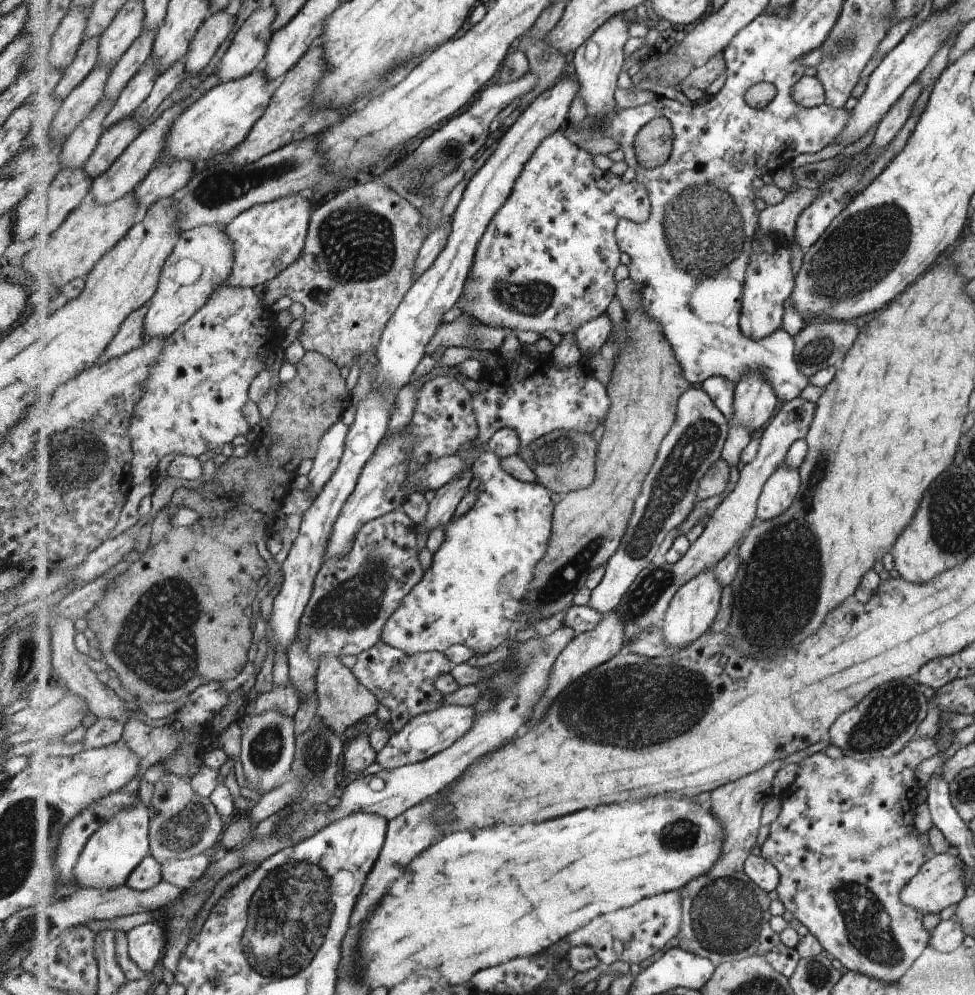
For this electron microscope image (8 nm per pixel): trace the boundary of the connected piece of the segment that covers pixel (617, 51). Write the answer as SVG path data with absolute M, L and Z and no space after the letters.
M623 14L613 16L609 22L601 26L592 38L589 38L583 46L579 46L574 53L573 63L576 75L581 82L579 97L585 103L586 118L593 118L593 132L601 135L607 129L609 116L618 110L615 104L615 90L617 80L621 74L621 68L625 64L625 44L629 40L629 20L623 18Z

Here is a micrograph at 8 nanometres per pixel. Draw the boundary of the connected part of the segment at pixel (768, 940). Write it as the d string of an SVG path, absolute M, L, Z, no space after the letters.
M775 760L713 792L713 814L723 824L723 854L707 874L695 878L689 886L680 890L685 906L679 940L683 950L709 958L717 965L760 955L767 958L781 974L791 978L801 962L801 954L798 948L786 946L780 934L773 930L769 894L765 894L765 890L745 871L745 862L752 856L751 850L759 840L757 836L761 830L763 808L776 796L773 794L773 780L784 767L782 760Z

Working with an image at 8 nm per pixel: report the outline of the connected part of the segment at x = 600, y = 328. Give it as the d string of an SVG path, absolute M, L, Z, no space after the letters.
M606 313L591 320L591 322L587 322L585 326L581 326L581 329L577 330L575 338L577 338L577 344L579 344L583 356L589 358L595 353L599 353L601 346L610 340L612 331L613 322L611 322L609 314Z

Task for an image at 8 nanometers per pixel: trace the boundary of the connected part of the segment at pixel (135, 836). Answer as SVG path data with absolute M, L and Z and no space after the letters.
M139 800L129 810L121 810L97 830L85 846L84 853L75 866L75 880L81 889L97 888L111 890L127 884L131 874L150 855L149 806Z

